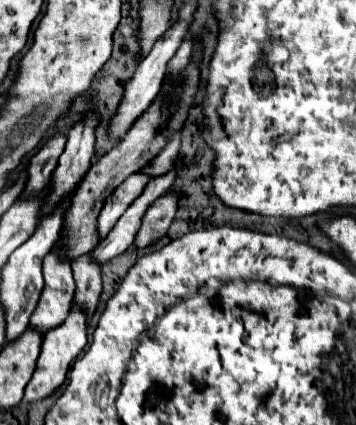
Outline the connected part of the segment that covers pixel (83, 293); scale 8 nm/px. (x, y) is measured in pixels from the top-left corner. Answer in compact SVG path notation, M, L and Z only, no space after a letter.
M87 252L79 258L75 258L71 262L71 268L73 268L73 274L75 274L75 282L77 282L75 300L79 300L89 310L89 316L91 316L97 308L99 294L101 294L101 288L103 288L101 268L93 260L93 252Z

